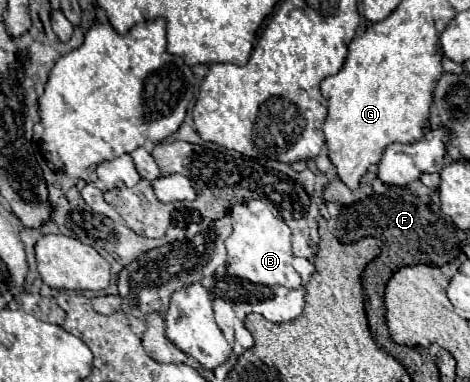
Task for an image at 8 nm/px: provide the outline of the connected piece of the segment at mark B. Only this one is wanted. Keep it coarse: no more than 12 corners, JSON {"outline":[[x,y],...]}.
{"outline":[[267,198],[229,218],[227,272],[299,288],[291,230]]}

